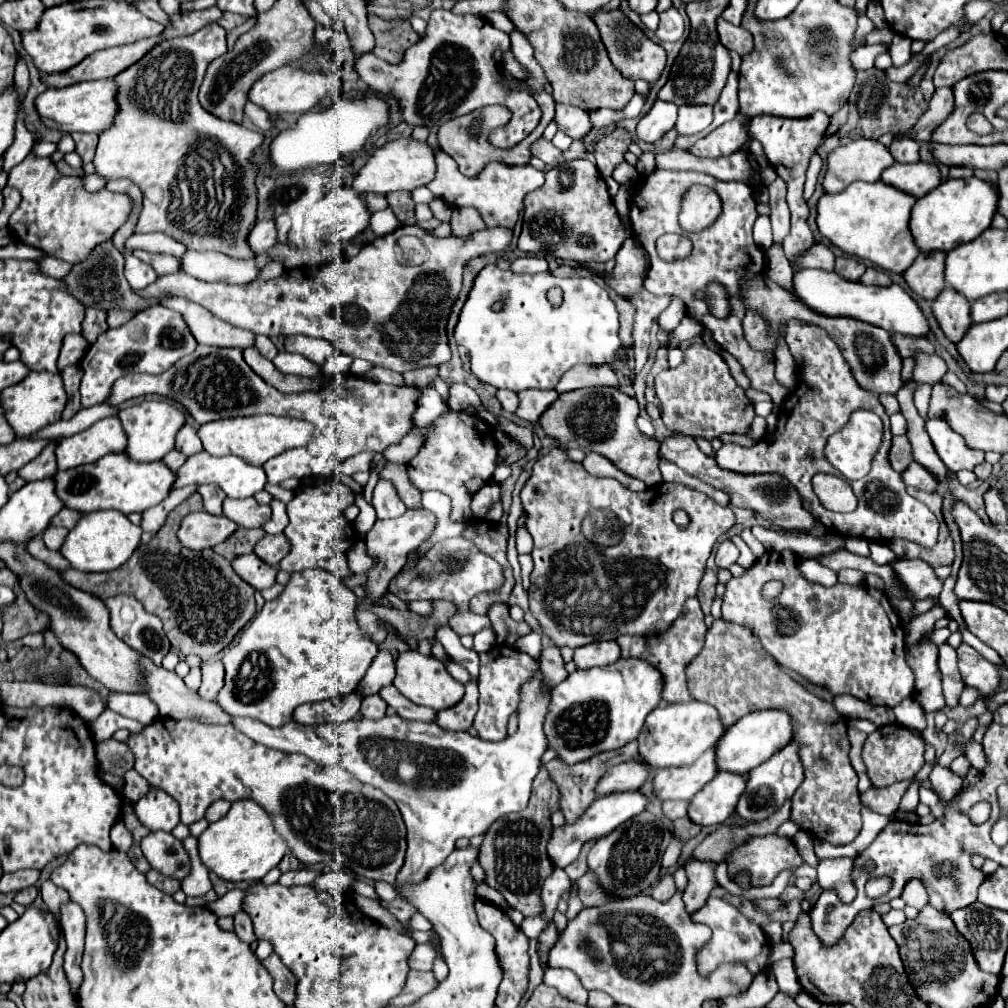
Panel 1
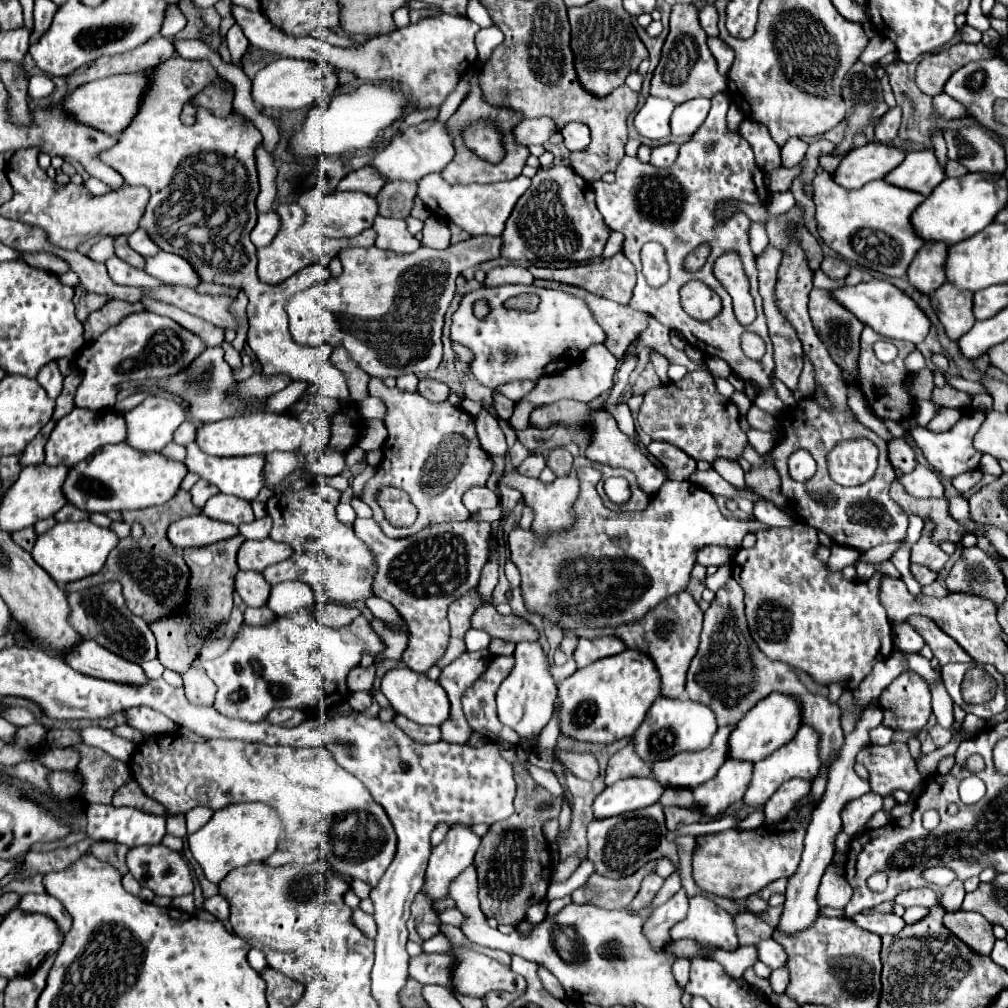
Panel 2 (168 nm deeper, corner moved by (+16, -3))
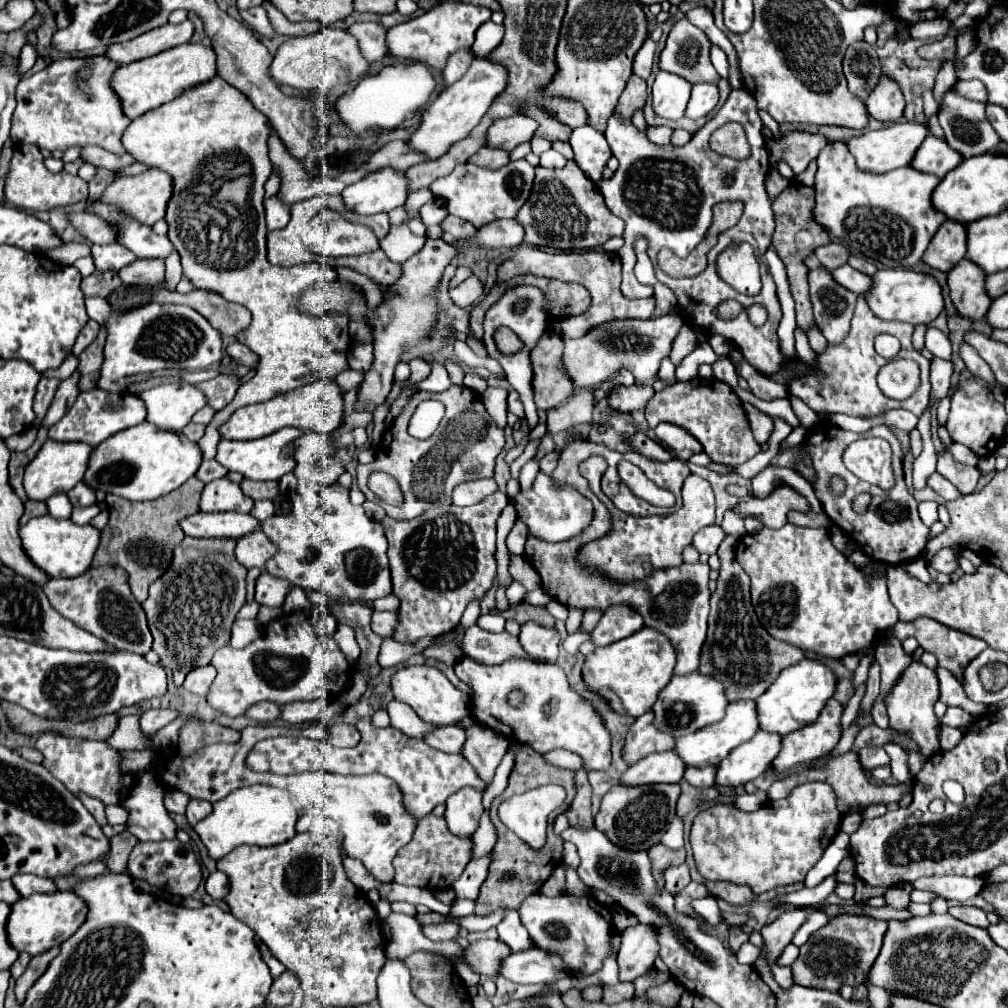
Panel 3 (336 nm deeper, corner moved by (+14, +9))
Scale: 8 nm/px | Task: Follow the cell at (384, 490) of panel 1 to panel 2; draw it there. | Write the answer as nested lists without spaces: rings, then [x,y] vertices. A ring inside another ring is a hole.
[[[358,517],[352,527],[356,537],[368,545],[376,561],[376,575],[372,583],[374,595],[392,603],[408,623],[410,641],[402,661],[412,671],[426,673],[438,663],[438,659],[442,659],[444,651],[448,649],[448,605],[478,585],[480,571],[488,559],[490,523],[440,523],[430,525],[408,539],[388,539],[372,517]]]

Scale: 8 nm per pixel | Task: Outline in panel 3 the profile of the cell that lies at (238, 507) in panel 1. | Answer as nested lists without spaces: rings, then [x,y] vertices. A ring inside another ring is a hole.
[[[228,477],[214,479],[204,485],[202,497],[200,497],[200,511],[212,513],[212,511],[238,511],[238,513],[250,513],[254,501],[246,497],[238,483],[230,481]]]

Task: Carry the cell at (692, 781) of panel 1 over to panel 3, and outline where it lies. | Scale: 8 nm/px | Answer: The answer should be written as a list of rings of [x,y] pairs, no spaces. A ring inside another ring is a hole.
[[[740,699],[728,705],[726,715],[722,721],[704,727],[702,731],[696,731],[694,735],[686,735],[676,741],[676,751],[678,755],[686,761],[686,765],[696,765],[696,767],[708,767],[708,765],[718,765],[734,747],[746,743],[750,737],[756,735],[760,729],[758,715],[756,715],[756,701],[750,699]]]

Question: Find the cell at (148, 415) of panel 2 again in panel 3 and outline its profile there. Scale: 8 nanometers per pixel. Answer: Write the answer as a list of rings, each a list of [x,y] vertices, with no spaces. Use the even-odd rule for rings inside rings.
[[[186,383],[158,385],[142,391],[140,397],[148,409],[146,421],[166,431],[184,429],[192,421],[192,415],[208,403],[206,395],[198,387]]]

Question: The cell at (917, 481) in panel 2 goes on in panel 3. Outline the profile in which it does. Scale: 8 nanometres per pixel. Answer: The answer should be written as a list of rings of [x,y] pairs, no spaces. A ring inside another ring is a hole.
[[[934,473],[934,475],[928,479],[928,485],[930,485],[942,499],[946,499],[946,501],[954,501],[954,499],[958,499],[958,497],[962,495],[948,479],[944,479],[940,473]]]

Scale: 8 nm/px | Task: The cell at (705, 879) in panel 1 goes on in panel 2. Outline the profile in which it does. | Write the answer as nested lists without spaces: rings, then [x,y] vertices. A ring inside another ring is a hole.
[[[680,889],[660,909],[656,909],[648,917],[648,921],[644,925],[644,933],[648,935],[650,943],[656,949],[660,949],[660,947],[664,947],[668,943],[668,939],[670,939],[668,931],[670,931],[670,927],[674,923],[678,923],[680,919],[684,919],[686,911],[688,911],[688,897],[686,897],[686,891]]]

